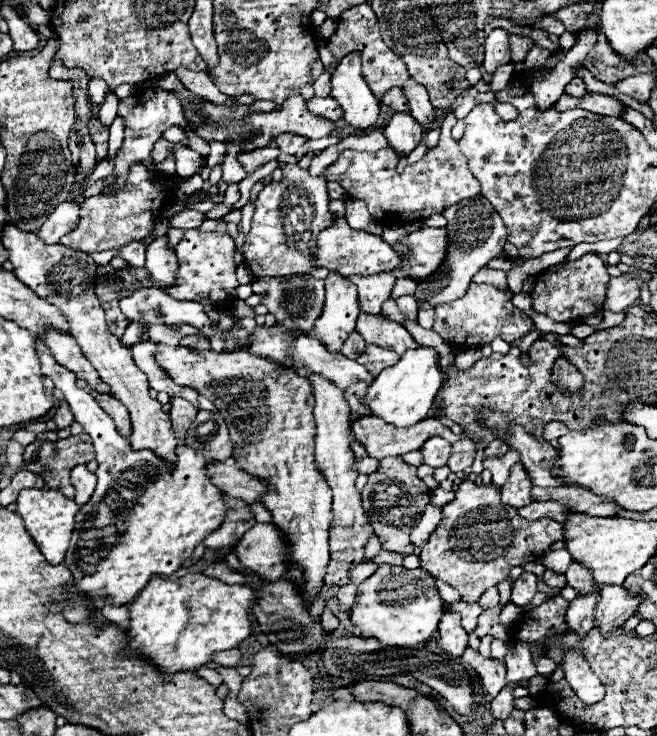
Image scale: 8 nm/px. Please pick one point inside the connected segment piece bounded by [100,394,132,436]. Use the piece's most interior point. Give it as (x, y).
(110, 405)

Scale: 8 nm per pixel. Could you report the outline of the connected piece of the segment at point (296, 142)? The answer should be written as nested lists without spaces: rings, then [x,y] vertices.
[[[282,134],[282,136],[278,136],[278,140],[276,140],[278,148],[280,148],[282,152],[286,152],[286,154],[296,154],[298,148],[300,148],[304,142],[306,142],[306,138],[294,136],[294,134]]]

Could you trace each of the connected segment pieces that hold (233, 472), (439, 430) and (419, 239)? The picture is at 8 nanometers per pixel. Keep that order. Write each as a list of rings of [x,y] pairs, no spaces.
[[[230,457],[224,462],[210,462],[208,464],[210,480],[218,488],[222,488],[224,494],[228,494],[232,498],[246,500],[248,504],[260,502],[260,498],[268,490],[266,480],[250,476],[244,470],[238,470],[238,465],[235,462],[234,457]]]
[[[364,416],[364,418],[360,418],[358,422],[352,424],[352,432],[354,432],[354,438],[366,448],[368,456],[378,458],[378,460],[382,460],[386,456],[396,456],[396,454],[402,456],[406,452],[418,450],[432,436],[442,436],[448,442],[456,442],[465,436],[464,434],[454,435],[454,432],[448,426],[444,426],[440,422],[440,418],[426,418],[426,420],[420,420],[418,424],[414,424],[410,428],[394,428],[392,424],[386,424],[384,420],[378,420],[378,416]]]
[[[420,228],[416,232],[410,232],[404,240],[402,240],[408,248],[410,248],[410,256],[406,256],[406,262],[400,266],[402,272],[408,278],[426,278],[430,276],[430,272],[436,272],[444,258],[446,258],[446,228]]]

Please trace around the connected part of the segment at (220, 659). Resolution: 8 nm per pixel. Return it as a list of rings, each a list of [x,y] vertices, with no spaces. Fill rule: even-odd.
[[[230,648],[212,656],[212,662],[222,664],[222,666],[238,666],[240,660],[242,660],[242,652],[238,648]]]

